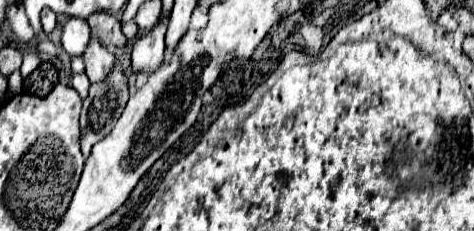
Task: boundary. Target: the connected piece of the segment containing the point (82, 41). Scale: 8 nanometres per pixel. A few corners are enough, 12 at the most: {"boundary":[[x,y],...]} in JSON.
{"boundary":[[72,17],[64,25],[62,47],[70,57],[84,53],[90,27]]}

